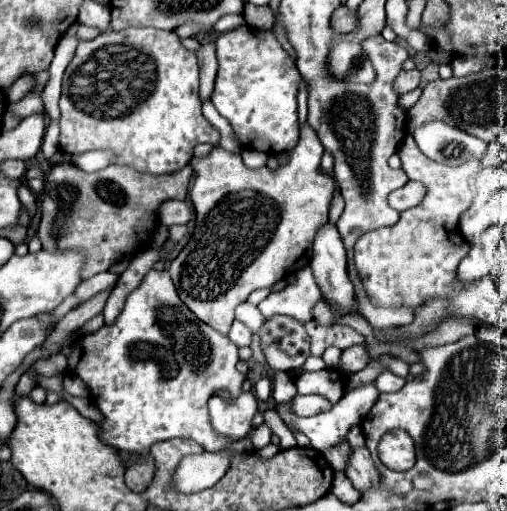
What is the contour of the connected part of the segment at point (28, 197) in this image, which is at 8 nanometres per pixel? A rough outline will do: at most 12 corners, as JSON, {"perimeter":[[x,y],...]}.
{"perimeter":[[26,185],[18,187],[18,199],[30,211],[36,209],[36,197]]}

